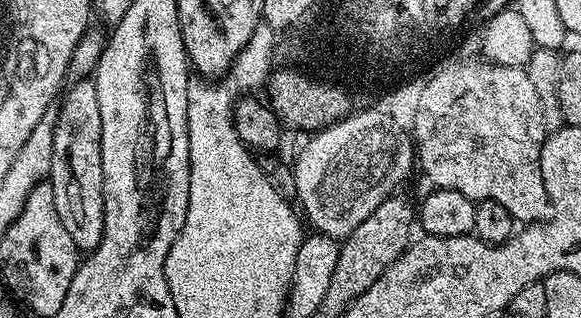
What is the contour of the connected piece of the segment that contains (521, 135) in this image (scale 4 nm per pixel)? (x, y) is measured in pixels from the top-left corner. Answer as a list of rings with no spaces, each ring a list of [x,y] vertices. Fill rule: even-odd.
[[[485,58],[470,59],[467,63],[451,62],[451,68],[441,74],[439,78],[434,78],[434,82],[423,82],[422,92],[418,95],[418,100],[413,100],[414,105],[414,127],[412,126],[412,138],[416,144],[416,163],[428,178],[434,182],[435,188],[443,187],[452,189],[456,193],[464,193],[464,197],[479,201],[499,202],[504,209],[508,209],[513,220],[522,225],[543,222],[551,214],[552,204],[548,193],[544,189],[544,181],[540,173],[540,153],[542,152],[542,142],[546,140],[548,134],[542,114],[540,113],[540,97],[536,97],[536,88],[532,86],[532,81],[528,81],[528,73],[525,67],[513,67],[512,65],[500,65],[492,63]]]

